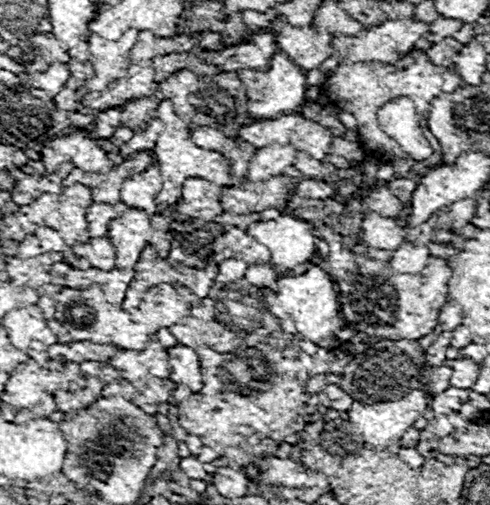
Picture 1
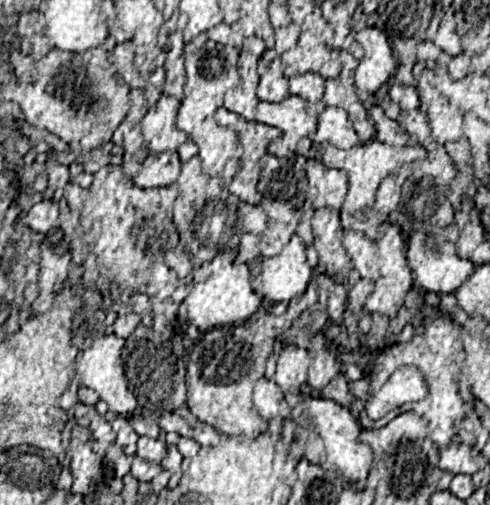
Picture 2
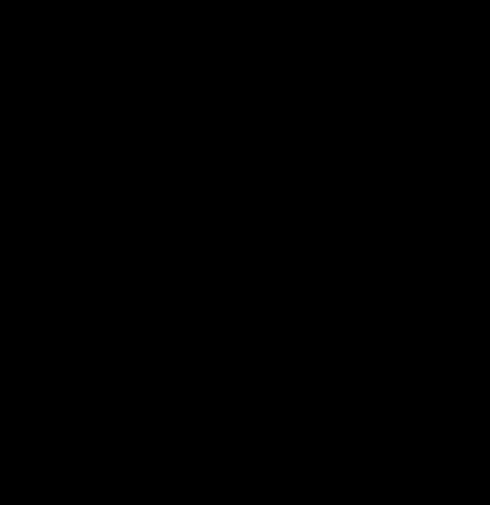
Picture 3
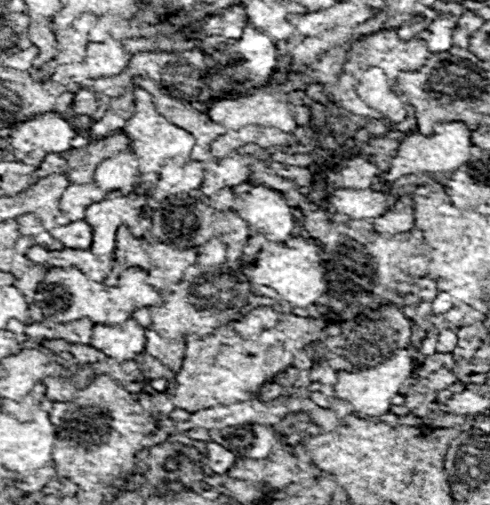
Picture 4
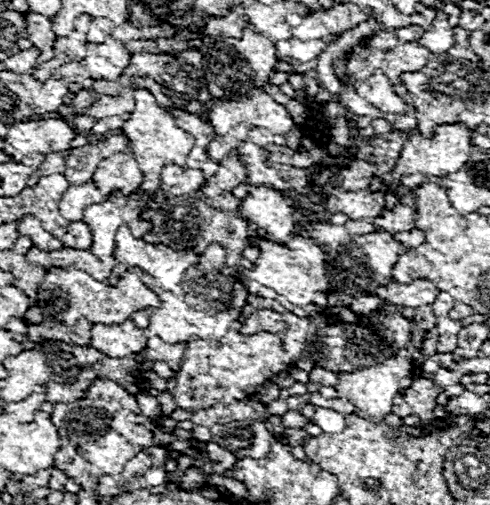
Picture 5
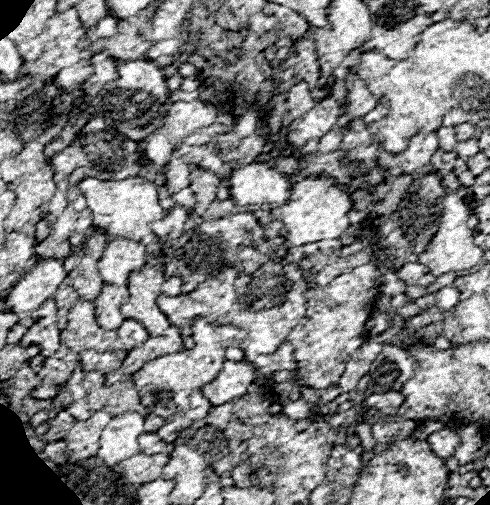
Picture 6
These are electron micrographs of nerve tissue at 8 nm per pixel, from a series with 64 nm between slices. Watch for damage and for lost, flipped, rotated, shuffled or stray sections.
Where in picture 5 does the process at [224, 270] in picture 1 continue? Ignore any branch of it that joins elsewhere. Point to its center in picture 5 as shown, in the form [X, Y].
[213, 259]

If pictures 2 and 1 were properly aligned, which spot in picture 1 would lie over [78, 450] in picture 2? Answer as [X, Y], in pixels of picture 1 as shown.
[464, 447]

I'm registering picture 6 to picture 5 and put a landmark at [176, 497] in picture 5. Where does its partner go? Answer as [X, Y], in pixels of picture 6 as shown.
[380, 460]

